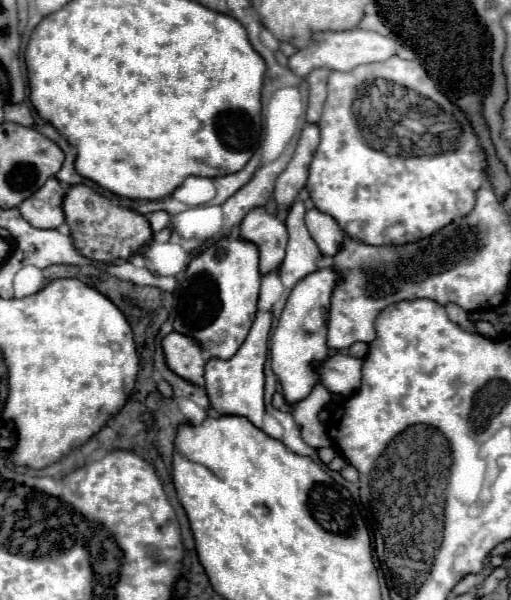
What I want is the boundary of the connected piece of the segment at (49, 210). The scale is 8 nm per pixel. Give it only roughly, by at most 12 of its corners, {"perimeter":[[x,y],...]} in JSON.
{"perimeter":[[57,178],[21,202],[35,228],[65,224],[65,190]]}

